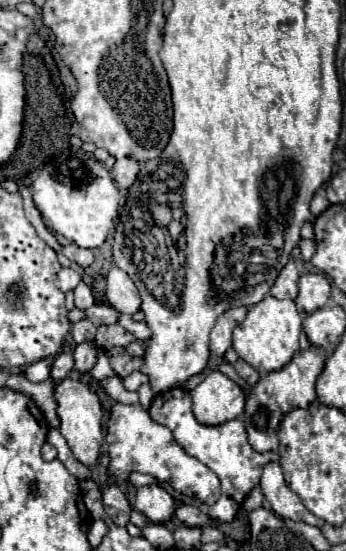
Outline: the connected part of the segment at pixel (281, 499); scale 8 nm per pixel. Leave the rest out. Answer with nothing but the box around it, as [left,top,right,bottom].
[260,462,324,528]

